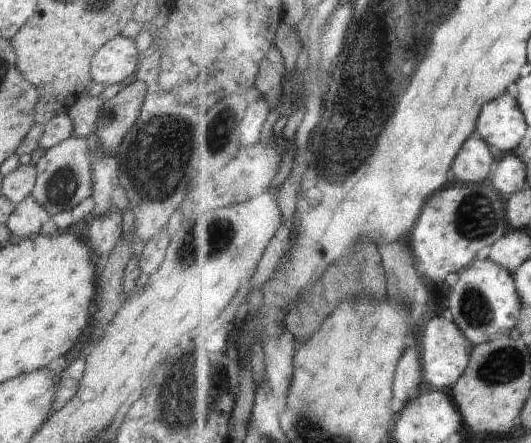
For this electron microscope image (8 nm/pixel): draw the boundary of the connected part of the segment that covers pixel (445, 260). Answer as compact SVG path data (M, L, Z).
M491 182L485 184L469 184L461 187L451 187L451 189L443 189L443 193L435 193L435 197L431 197L431 201L427 201L427 209L423 211L423 217L419 221L419 225L413 231L413 255L415 259L423 265L423 271L429 279L443 283L447 279L447 275L457 273L461 269L465 269L471 261L475 263L477 255L481 249L495 245L501 240L510 229L513 223L508 217L508 198L501 194Z

